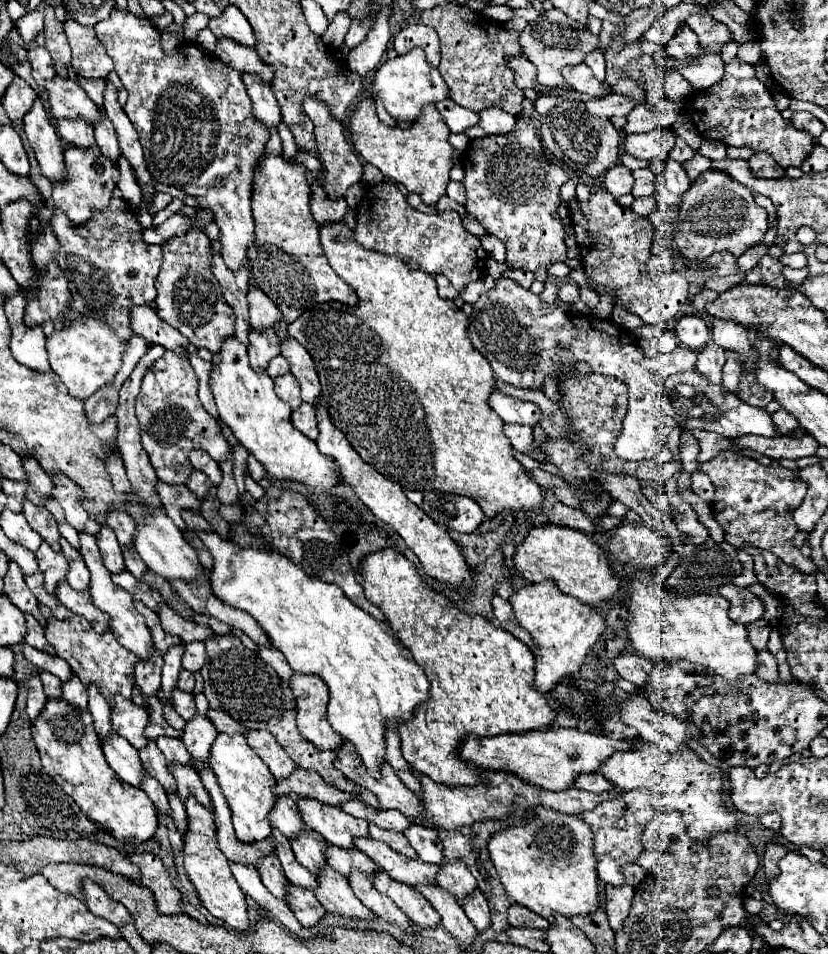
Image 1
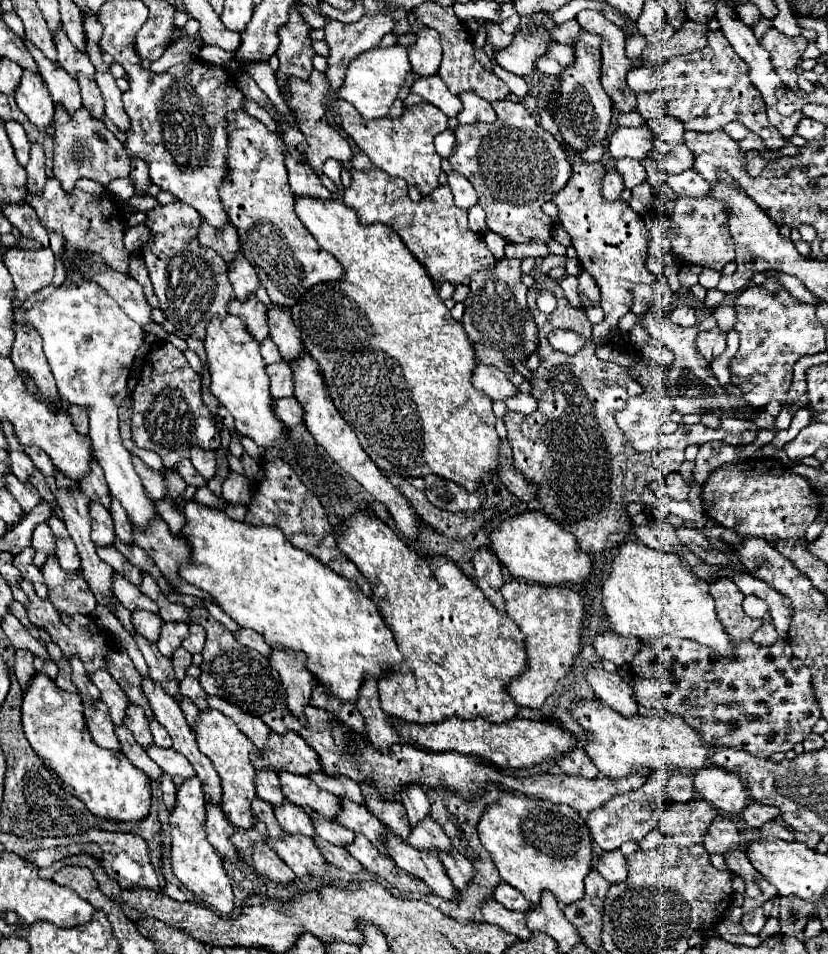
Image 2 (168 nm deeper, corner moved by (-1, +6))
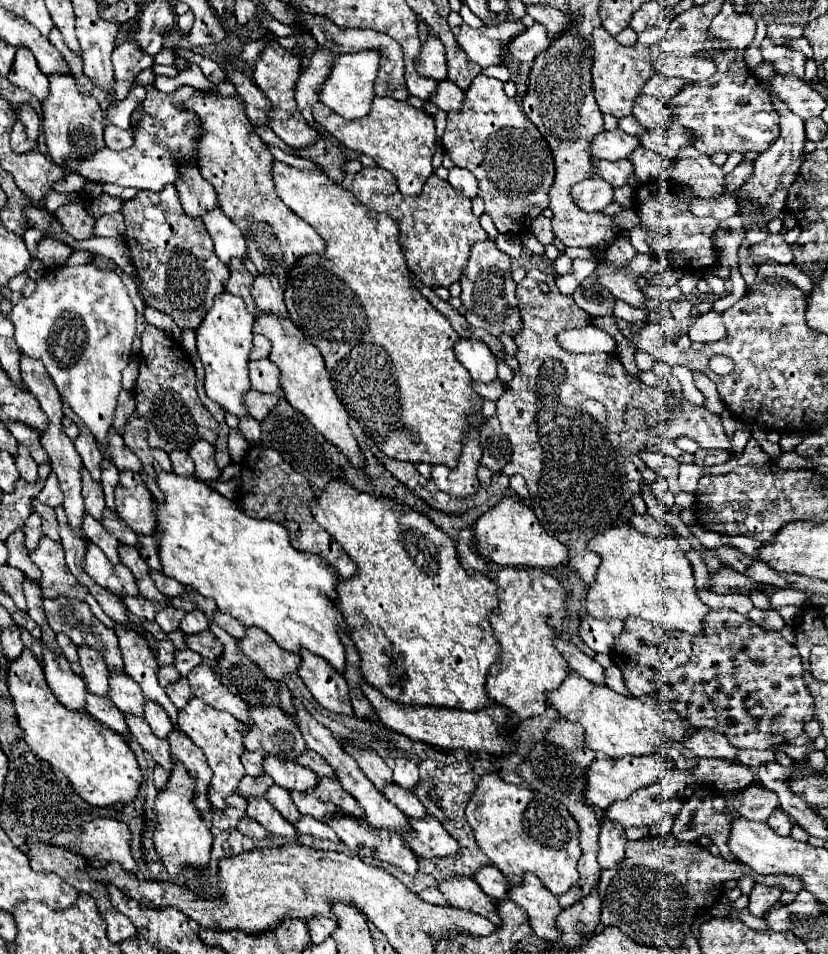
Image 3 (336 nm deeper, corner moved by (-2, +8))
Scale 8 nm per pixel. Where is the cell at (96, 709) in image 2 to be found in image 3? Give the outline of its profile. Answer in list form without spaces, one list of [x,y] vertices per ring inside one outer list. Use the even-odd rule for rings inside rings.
[[[43,650],[43,670],[45,670],[45,678],[49,688],[53,688],[57,700],[67,706],[73,712],[83,712],[85,710],[85,694],[87,694],[87,686],[83,682],[83,678],[79,678],[65,656],[53,656],[49,650]]]

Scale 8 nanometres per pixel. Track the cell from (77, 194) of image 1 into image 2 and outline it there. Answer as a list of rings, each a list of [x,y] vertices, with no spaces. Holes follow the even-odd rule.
[[[54,106],[54,178],[60,180],[66,192],[74,190],[76,180],[90,178],[102,186],[110,184],[116,178],[128,178],[130,160],[122,142],[104,126],[102,120],[92,118],[90,112],[82,106],[76,114],[68,114],[62,106]]]

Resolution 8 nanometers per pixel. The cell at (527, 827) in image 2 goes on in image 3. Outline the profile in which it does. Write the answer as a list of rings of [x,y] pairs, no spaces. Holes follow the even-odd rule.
[[[487,774],[467,804],[467,822],[479,848],[513,884],[521,884],[525,872],[533,872],[545,888],[561,896],[581,878],[577,872],[581,858],[579,826],[569,810],[547,794],[507,784],[499,776]]]

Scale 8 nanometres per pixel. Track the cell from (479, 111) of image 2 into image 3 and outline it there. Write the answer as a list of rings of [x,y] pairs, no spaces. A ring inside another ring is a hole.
[[[441,80],[437,96],[433,96],[433,102],[445,112],[459,112],[465,104],[465,92],[451,80]]]

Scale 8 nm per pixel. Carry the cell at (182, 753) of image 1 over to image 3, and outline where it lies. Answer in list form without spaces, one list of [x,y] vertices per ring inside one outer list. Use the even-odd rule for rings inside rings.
[[[149,700],[145,704],[145,720],[157,738],[167,738],[169,732],[173,732],[173,726],[169,724],[169,716],[165,716],[165,710],[157,708],[157,704]]]

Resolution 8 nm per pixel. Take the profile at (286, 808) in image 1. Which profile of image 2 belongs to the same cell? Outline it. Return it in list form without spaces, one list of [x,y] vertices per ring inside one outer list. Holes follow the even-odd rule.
[[[256,770],[256,794],[258,798],[270,802],[272,806],[286,802],[284,794],[280,792],[278,776],[272,770]]]

